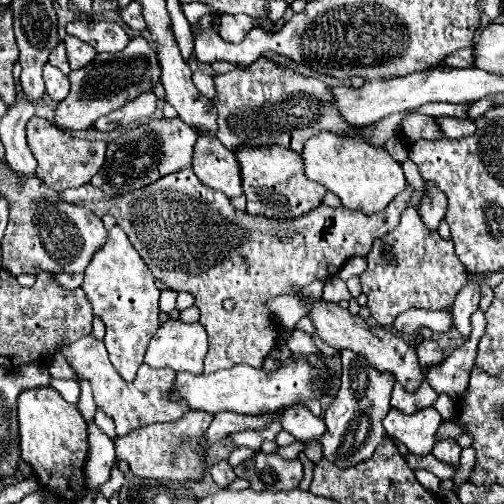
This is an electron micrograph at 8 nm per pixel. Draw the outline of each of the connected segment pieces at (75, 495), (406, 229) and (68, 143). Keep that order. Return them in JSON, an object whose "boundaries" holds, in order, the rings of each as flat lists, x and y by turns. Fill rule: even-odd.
{"boundaries":[[[35,388,35,390,25,390,19,396,19,452,21,458,35,470,37,482,55,494,57,500,69,500,75,502,81,498,85,490,85,460,89,452,89,440,87,440,87,422,83,420,81,412,77,410,75,404,65,402,53,388]],[[407,208,401,214,401,224,391,230,389,234,385,234,383,238,377,238,373,242,371,252,367,254,367,270,359,276,363,294,367,296,367,308,371,312,371,316,381,324,381,326,391,326,395,316,399,316,401,312,409,310,409,308,425,308,425,310,451,310,453,300,457,296,457,292,467,284,467,270,463,268,463,264,459,264,459,258,453,252,453,242,451,240,443,240,437,232,431,232,419,212,415,208]],[[33,116,27,122,27,144,37,160,37,176,57,192,87,184,103,166,107,148,103,140,81,140,71,136,69,132,61,132,41,116]]]}

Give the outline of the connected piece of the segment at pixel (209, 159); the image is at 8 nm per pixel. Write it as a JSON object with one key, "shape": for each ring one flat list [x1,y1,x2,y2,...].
{"shape":[[217,136,197,138,193,148,193,172,205,186,227,194,229,198,243,194,239,162,229,148,219,144]]}

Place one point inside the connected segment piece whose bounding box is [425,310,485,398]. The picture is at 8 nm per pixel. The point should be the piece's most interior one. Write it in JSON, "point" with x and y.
{"point":[451,377]}

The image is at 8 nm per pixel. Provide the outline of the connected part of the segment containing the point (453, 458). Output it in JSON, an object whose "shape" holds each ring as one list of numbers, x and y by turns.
{"shape":[[441,440,435,444,433,456,437,456,437,460,447,462,447,464,459,464,459,454,461,454,461,446,455,440]]}

